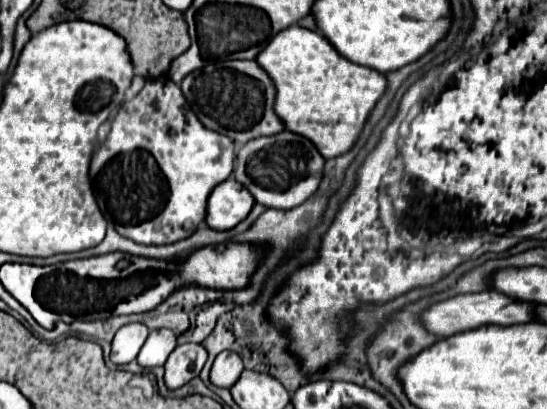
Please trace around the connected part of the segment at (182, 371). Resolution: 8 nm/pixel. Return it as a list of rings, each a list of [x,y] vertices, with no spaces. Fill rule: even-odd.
[[[182,344],[172,350],[164,368],[166,368],[166,386],[168,390],[176,390],[188,384],[192,378],[200,374],[208,358],[208,352],[202,344]]]

